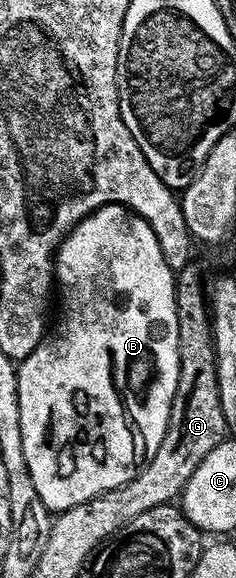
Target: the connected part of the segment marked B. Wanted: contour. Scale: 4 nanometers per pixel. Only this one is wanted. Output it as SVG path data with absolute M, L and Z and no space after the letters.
M106 204L101 206L96 212L90 212L77 225L67 233L67 237L60 242L59 251L55 253L55 275L54 283L57 285L57 308L59 304L59 321L54 321L53 327L44 335L43 340L26 358L18 361L19 370L19 401L21 402L21 438L25 446L25 462L29 466L29 474L33 478L33 486L37 486L37 494L41 494L41 502L45 502L48 512L58 514L69 510L73 506L83 504L87 500L92 500L95 496L100 496L103 492L108 492L114 488L120 488L122 484L127 484L137 473L143 471L143 467L151 461L153 454L157 454L157 446L161 446L161 438L165 438L165 430L169 422L169 410L173 402L173 394L177 390L177 378L179 377L179 339L177 338L177 306L175 305L175 281L176 273L165 262L165 254L161 254L161 242L157 242L157 234L153 234L153 226L145 218L141 218L137 213L125 207L123 204Z

